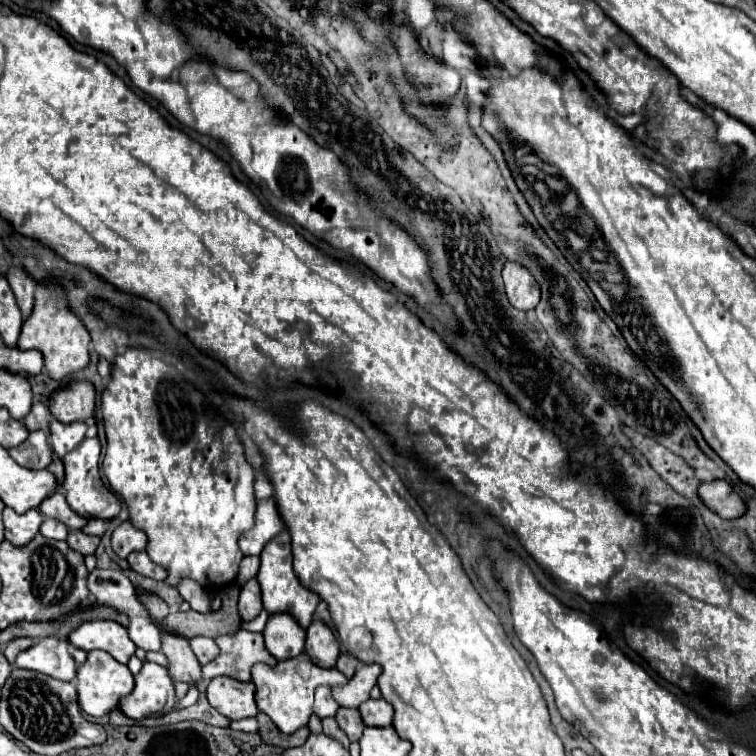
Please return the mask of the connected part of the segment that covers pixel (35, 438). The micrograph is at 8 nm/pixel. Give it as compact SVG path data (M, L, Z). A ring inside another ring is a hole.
M43 431L29 433L27 441L19 447L9 449L9 455L27 469L45 469L51 463L51 449L47 443L47 435Z

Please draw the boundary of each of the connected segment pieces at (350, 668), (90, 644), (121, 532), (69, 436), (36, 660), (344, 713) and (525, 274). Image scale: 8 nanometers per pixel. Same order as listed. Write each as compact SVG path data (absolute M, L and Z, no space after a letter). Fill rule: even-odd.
M345 653L345 655L341 655L341 657L339 657L339 661L337 661L337 669L339 669L339 671L343 671L347 679L351 679L351 677L353 677L353 673L355 673L357 663L359 663L359 659L357 659L357 657L353 657L353 655Z
M83 621L79 629L73 629L69 633L67 641L83 651L107 651L121 663L127 663L135 653L135 643L129 639L127 629L115 621Z
M125 521L121 523L115 533L113 533L113 539L111 539L111 545L113 545L113 551L119 555L119 557L127 557L129 553L133 551L143 551L147 547L147 535L139 529L135 529L131 525L131 521Z
M51 421L51 443L55 453L63 459L65 453L69 453L71 449L75 449L83 439L85 439L85 431L87 425L77 421L77 423L63 424L61 421Z
M43 637L31 649L23 651L15 659L17 669L29 669L37 673L45 673L59 681L73 681L77 673L77 665L67 651L67 641L57 637Z
M341 707L341 709L337 711L335 719L337 719L339 727L347 733L347 737L349 737L351 741L359 741L365 725L363 725L361 713L359 713L357 709L345 709L345 707Z
M507 261L503 267L503 281L505 281L507 299L515 309L529 311L537 307L541 297L539 285L535 277L531 277L531 273L521 263Z

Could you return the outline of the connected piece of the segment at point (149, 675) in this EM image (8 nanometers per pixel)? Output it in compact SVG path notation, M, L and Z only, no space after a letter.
M143 663L143 669L135 675L135 687L129 697L119 703L119 711L129 719L159 717L175 707L173 679L167 669L157 663Z

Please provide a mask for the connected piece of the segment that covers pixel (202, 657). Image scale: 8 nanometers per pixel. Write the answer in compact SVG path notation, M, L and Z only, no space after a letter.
M195 637L189 641L191 643L191 649L195 653L195 657L199 659L201 665L207 665L211 659L217 657L219 653L219 647L215 643L215 639L209 639L209 637Z

